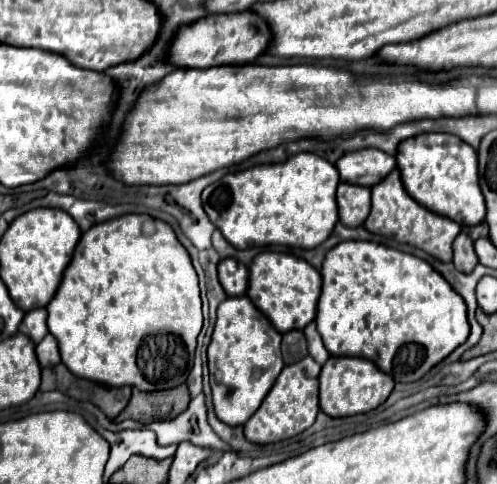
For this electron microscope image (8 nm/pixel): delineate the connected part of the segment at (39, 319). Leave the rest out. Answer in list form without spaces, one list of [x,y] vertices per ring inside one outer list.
[[[45,308],[29,310],[19,326],[19,332],[27,334],[35,344],[41,342],[43,336],[47,334],[47,310]]]

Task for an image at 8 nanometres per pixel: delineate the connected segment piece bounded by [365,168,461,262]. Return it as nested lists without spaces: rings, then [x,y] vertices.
[[[391,170],[379,184],[371,186],[371,212],[365,220],[365,228],[373,234],[383,234],[383,236],[395,236],[399,242],[413,244],[427,254],[439,258],[441,262],[451,260],[451,246],[457,234],[461,232],[461,226],[445,216],[439,216],[423,206],[419,206],[403,188],[399,170]]]

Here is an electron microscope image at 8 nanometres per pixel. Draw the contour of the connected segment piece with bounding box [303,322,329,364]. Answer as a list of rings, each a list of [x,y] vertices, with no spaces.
[[[311,322],[303,332],[305,332],[307,342],[309,342],[309,354],[315,358],[315,362],[323,364],[323,362],[329,358],[329,352],[327,352],[327,348],[323,346],[323,340],[321,340],[317,328],[315,328],[315,322]]]

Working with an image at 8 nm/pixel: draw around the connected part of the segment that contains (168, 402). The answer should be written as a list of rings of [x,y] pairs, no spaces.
[[[181,384],[171,390],[161,392],[141,392],[133,388],[133,396],[127,404],[127,408],[119,414],[117,422],[133,418],[143,424],[155,422],[155,420],[167,420],[175,414],[181,414],[189,406],[189,390],[187,384]]]

